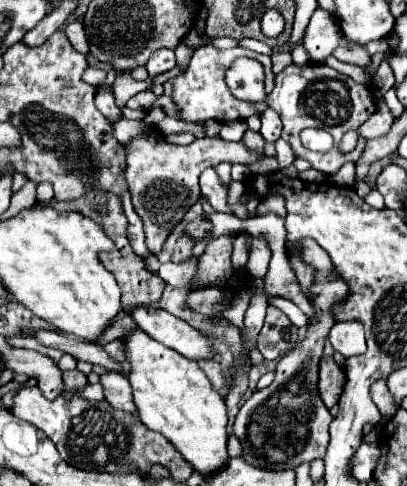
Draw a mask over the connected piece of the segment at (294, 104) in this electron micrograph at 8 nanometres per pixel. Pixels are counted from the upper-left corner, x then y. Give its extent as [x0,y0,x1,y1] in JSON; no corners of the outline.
[264,65,376,175]

